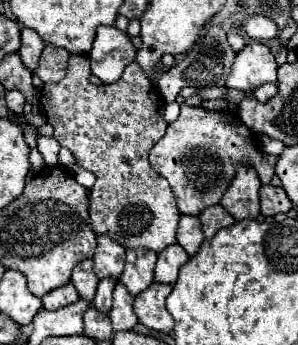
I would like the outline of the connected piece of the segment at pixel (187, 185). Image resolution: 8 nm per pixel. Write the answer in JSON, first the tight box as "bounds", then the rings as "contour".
{"bounds":[150,103,278,215],"contour":[[[182,103],[180,117],[168,125],[166,135],[152,147],[150,163],[158,175],[168,179],[178,199],[180,213],[200,215],[204,207],[220,203],[222,193],[230,185],[240,163],[254,165],[261,183],[270,183],[278,155],[266,155],[260,149],[258,135],[240,123],[238,113],[206,111],[202,107],[190,107]]]}

